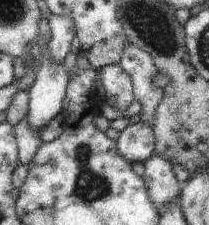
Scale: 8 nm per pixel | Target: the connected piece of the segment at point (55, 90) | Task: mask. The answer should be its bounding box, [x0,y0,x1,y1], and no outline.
[27,41,69,130]

